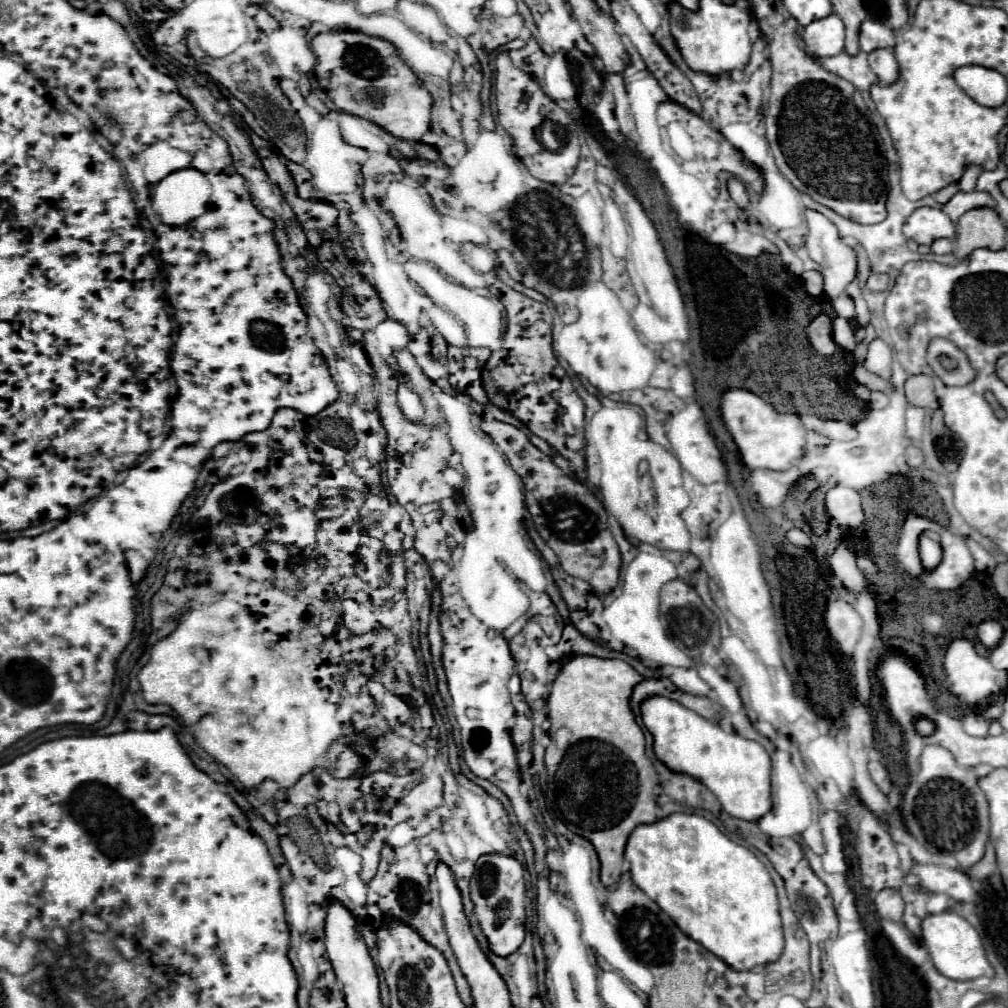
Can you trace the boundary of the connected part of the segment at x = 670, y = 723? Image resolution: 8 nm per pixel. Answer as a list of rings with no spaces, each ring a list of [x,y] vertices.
[[[653,696],[641,704],[643,722],[655,738],[655,754],[671,770],[701,780],[735,818],[757,822],[771,810],[771,758],[759,742],[721,730],[679,702]]]

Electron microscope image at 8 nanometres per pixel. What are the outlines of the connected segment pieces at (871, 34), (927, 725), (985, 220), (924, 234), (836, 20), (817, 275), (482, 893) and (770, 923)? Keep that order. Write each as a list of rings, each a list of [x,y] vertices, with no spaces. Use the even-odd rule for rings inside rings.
[[[865,20],[859,30],[859,48],[865,52],[877,50],[877,48],[893,48],[895,36],[893,30],[887,28],[879,20]]]
[[[921,716],[921,718],[915,720],[915,730],[917,730],[921,736],[929,736],[929,734],[935,732],[935,724],[933,724],[933,720]]]
[[[977,208],[959,218],[955,236],[955,256],[965,260],[977,248],[1003,250],[1007,246],[1007,228],[991,208]]]
[[[917,208],[905,220],[903,234],[917,244],[933,244],[939,238],[953,238],[955,224],[941,208]]]
[[[829,14],[829,16],[805,26],[801,38],[807,44],[809,54],[813,54],[817,58],[837,56],[843,50],[845,26],[837,14]]]
[[[811,270],[811,272],[805,272],[803,276],[803,282],[805,282],[805,290],[811,294],[811,296],[819,296],[823,294],[823,278],[821,278],[821,272],[817,270]]]
[[[485,854],[475,862],[471,878],[471,900],[475,904],[475,916],[485,932],[491,950],[499,956],[509,956],[523,944],[525,938],[525,878],[523,866],[503,854]]]
[[[671,814],[653,824],[641,824],[629,836],[625,858],[631,862],[633,882],[655,900],[675,924],[695,942],[719,956],[735,970],[751,970],[757,964],[775,962],[783,948],[783,928],[775,884],[757,856],[731,842],[713,822],[697,814]]]

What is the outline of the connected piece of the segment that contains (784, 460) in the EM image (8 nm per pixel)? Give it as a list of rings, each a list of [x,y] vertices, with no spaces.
[[[731,388],[721,398],[721,414],[727,430],[731,432],[743,464],[767,470],[787,470],[791,462],[803,454],[805,426],[795,414],[779,414],[771,404],[763,402],[757,394],[741,388]]]

